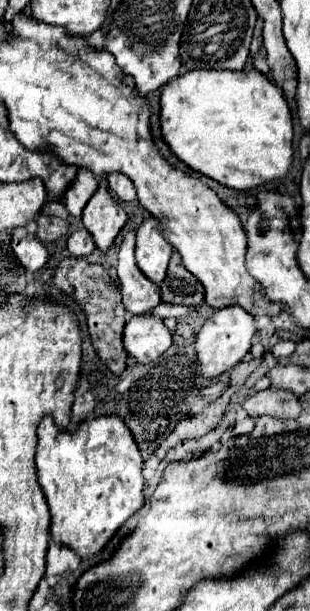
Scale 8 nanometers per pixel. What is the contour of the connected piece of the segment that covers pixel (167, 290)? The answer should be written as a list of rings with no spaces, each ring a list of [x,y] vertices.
[[[177,250],[171,256],[167,276],[159,288],[161,288],[161,300],[167,304],[199,306],[205,300],[201,282],[189,270],[185,270],[181,262],[181,254],[177,254]]]

